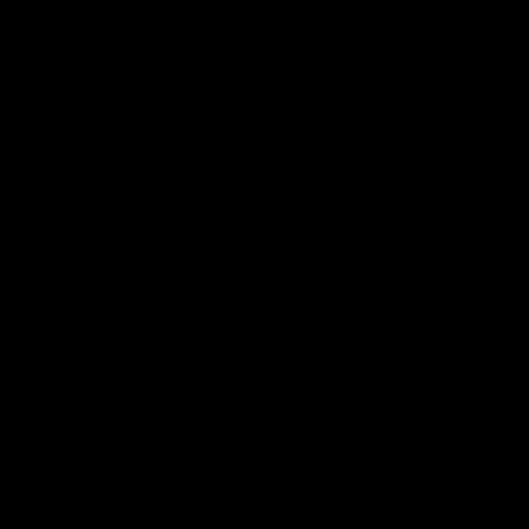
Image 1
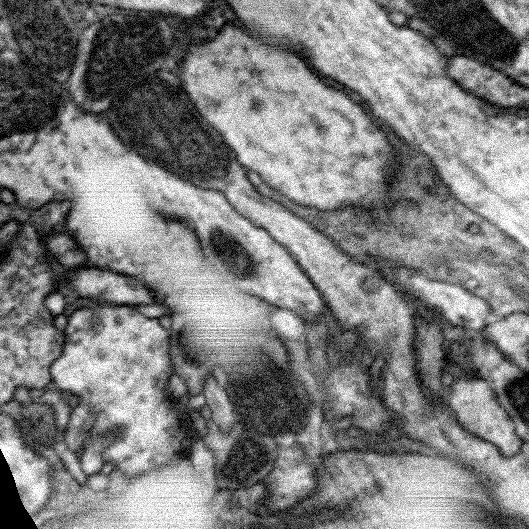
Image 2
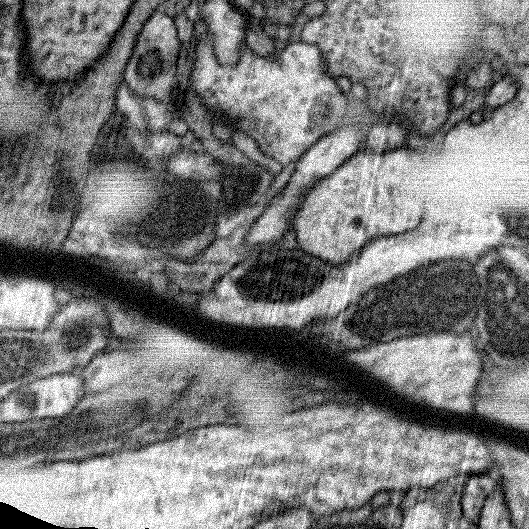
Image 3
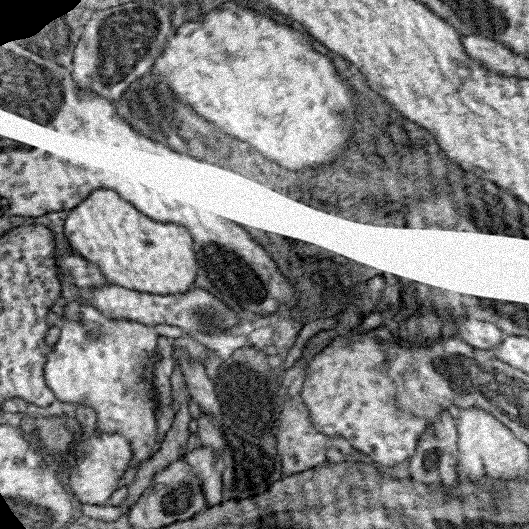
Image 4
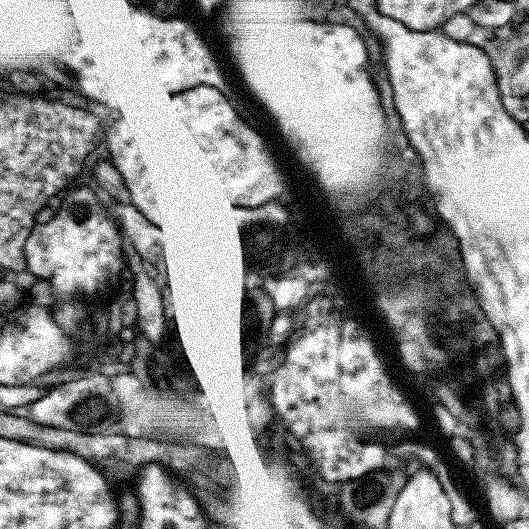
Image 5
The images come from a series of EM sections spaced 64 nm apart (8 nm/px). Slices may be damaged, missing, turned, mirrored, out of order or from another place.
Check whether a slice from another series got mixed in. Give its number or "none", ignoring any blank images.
none

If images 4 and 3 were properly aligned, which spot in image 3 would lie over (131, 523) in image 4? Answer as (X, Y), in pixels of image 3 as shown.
(162, 19)

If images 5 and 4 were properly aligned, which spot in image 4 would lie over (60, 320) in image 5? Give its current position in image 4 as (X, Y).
(115, 424)

